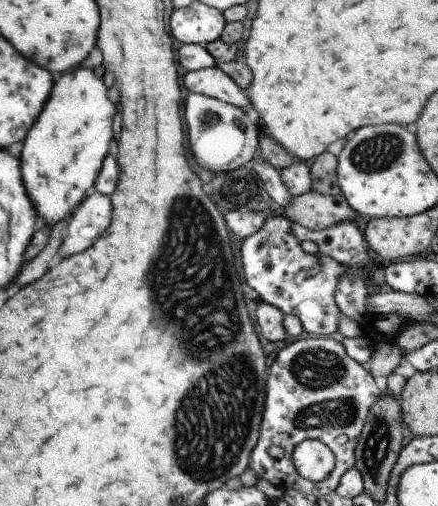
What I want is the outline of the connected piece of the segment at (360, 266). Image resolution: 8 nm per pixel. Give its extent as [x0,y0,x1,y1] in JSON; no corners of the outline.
[290,222,371,323]

